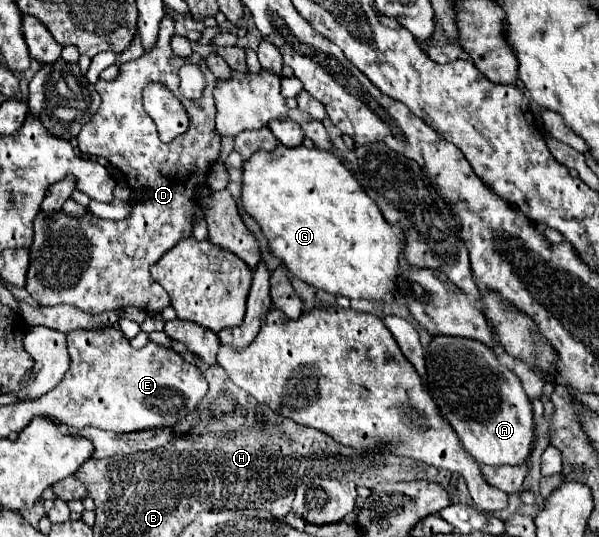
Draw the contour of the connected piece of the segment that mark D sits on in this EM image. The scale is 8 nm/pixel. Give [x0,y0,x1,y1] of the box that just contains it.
[25,17,221,313]

